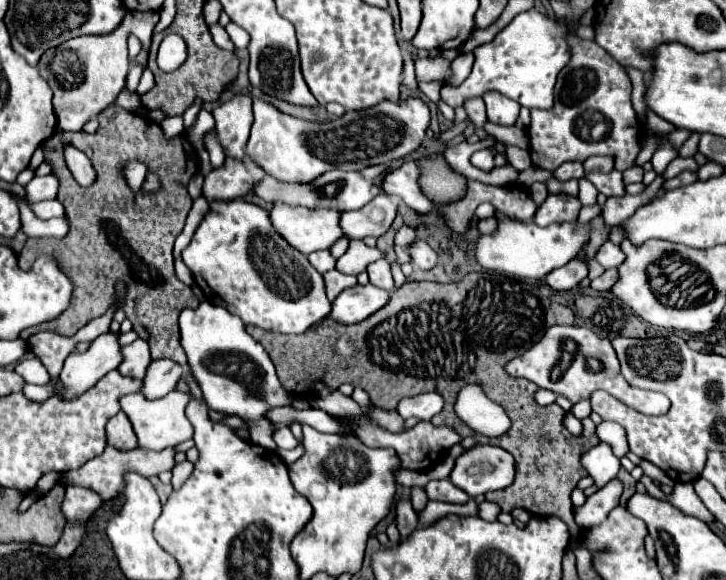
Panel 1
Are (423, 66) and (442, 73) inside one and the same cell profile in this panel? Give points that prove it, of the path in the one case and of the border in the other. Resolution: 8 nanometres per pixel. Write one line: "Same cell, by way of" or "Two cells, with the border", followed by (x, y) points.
Same cell, by way of (431, 70)

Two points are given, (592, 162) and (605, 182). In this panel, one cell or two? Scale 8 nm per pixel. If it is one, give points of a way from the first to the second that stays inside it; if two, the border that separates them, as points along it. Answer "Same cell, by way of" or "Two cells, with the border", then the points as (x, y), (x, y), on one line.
Two cells, with the border (586, 174), (590, 173), (592, 170), (599, 170), (603, 173), (610, 173), (614, 168)

